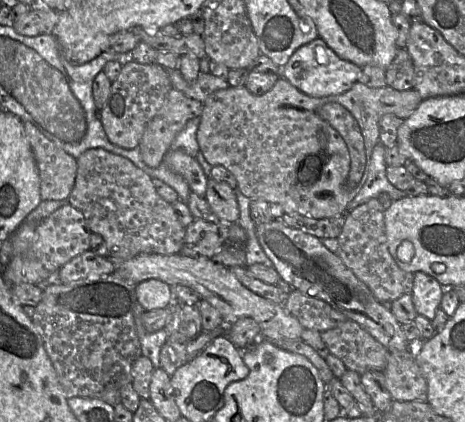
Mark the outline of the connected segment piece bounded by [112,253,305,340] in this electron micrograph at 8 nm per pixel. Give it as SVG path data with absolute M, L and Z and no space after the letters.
M182 253L173 255L139 254L129 259L112 259L115 273L134 284L148 279L159 279L172 288L185 285L192 288L201 299L208 301L224 317L225 324L242 317L254 319L261 328L261 338L299 340L305 329L286 311L282 304L275 304L245 287L229 268L207 257L188 257Z

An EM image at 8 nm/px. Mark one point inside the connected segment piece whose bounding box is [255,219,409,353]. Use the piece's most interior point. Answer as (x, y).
(300, 259)

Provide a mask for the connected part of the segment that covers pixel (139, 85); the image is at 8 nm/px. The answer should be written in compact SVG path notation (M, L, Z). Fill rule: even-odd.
M132 60L123 64L119 76L112 82L107 101L98 112L108 139L125 149L138 147L147 125L162 107L171 88L168 72L162 66Z

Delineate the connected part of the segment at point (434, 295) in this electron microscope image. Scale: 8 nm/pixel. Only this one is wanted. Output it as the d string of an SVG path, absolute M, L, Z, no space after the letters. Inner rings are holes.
M423 272L414 273L411 296L418 315L432 321L444 293L443 287L435 278Z

